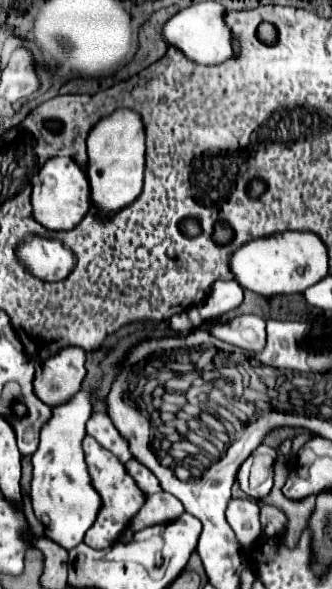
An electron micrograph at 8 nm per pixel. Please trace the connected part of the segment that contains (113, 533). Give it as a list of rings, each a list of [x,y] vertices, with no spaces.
[[[85,435],[81,447],[83,447],[85,463],[87,463],[87,469],[89,469],[89,475],[91,475],[91,485],[101,497],[101,507],[99,507],[97,519],[95,519],[93,527],[85,533],[83,543],[93,547],[93,549],[107,549],[109,545],[117,543],[119,537],[123,535],[123,531],[129,527],[129,521],[133,519],[133,515],[145,503],[145,495],[137,487],[133,477],[129,477],[123,463],[113,453],[109,453],[105,447],[101,447],[91,435]]]

